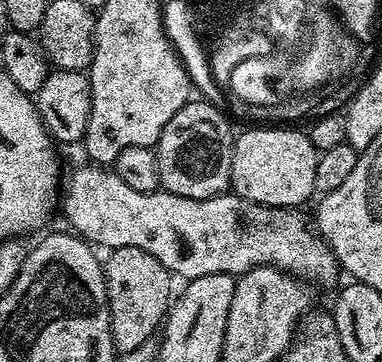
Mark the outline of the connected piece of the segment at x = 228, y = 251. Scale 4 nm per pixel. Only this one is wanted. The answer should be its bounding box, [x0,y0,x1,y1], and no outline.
[60,164,340,286]

